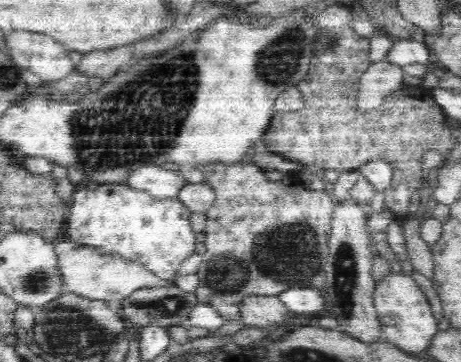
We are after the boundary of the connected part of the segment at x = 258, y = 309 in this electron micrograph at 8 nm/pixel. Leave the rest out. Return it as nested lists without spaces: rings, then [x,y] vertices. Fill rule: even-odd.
[[[246,296],[238,310],[245,327],[269,327],[283,323],[292,313],[279,296]]]

